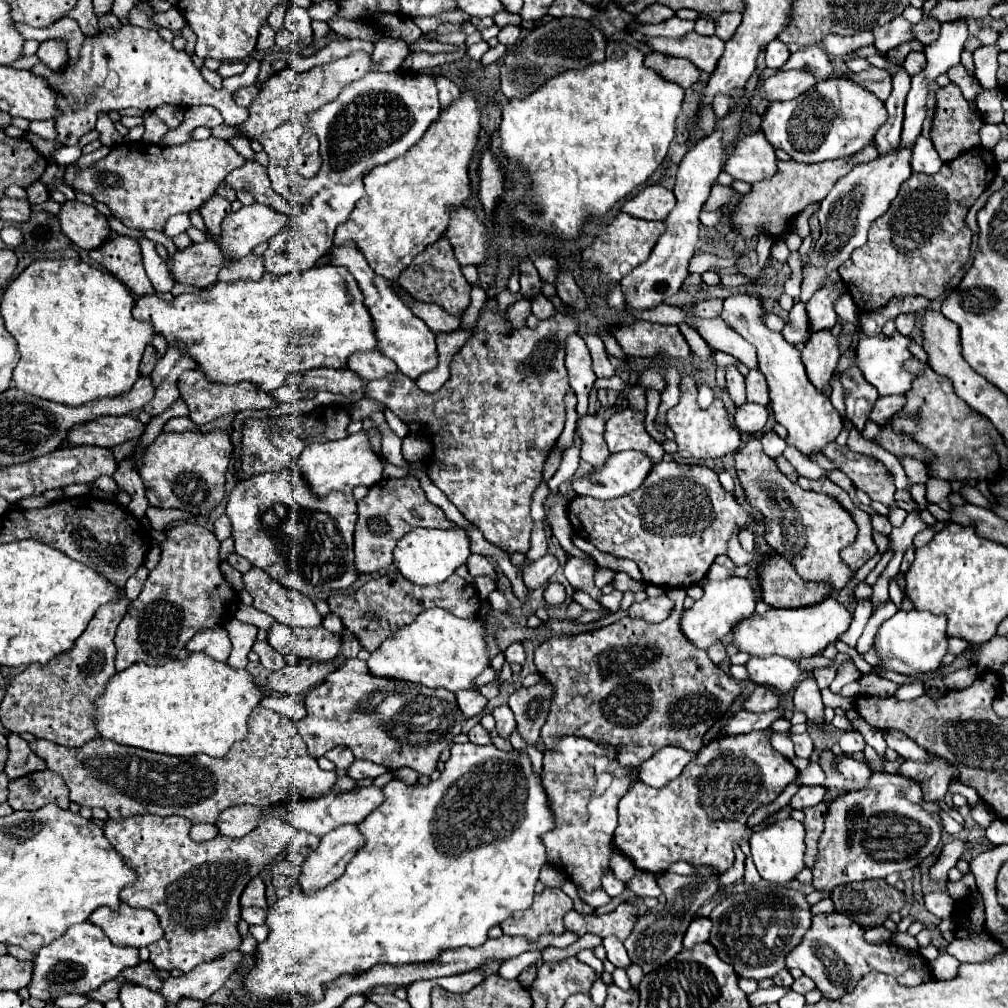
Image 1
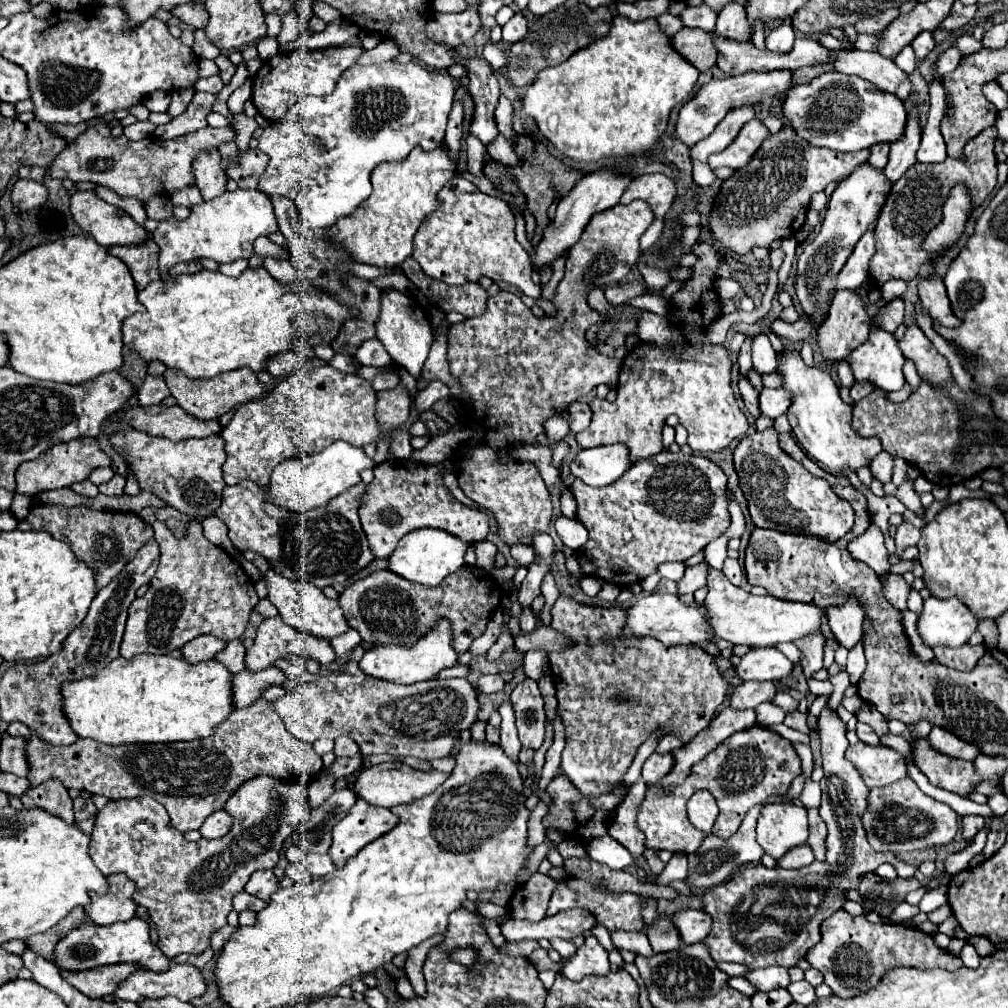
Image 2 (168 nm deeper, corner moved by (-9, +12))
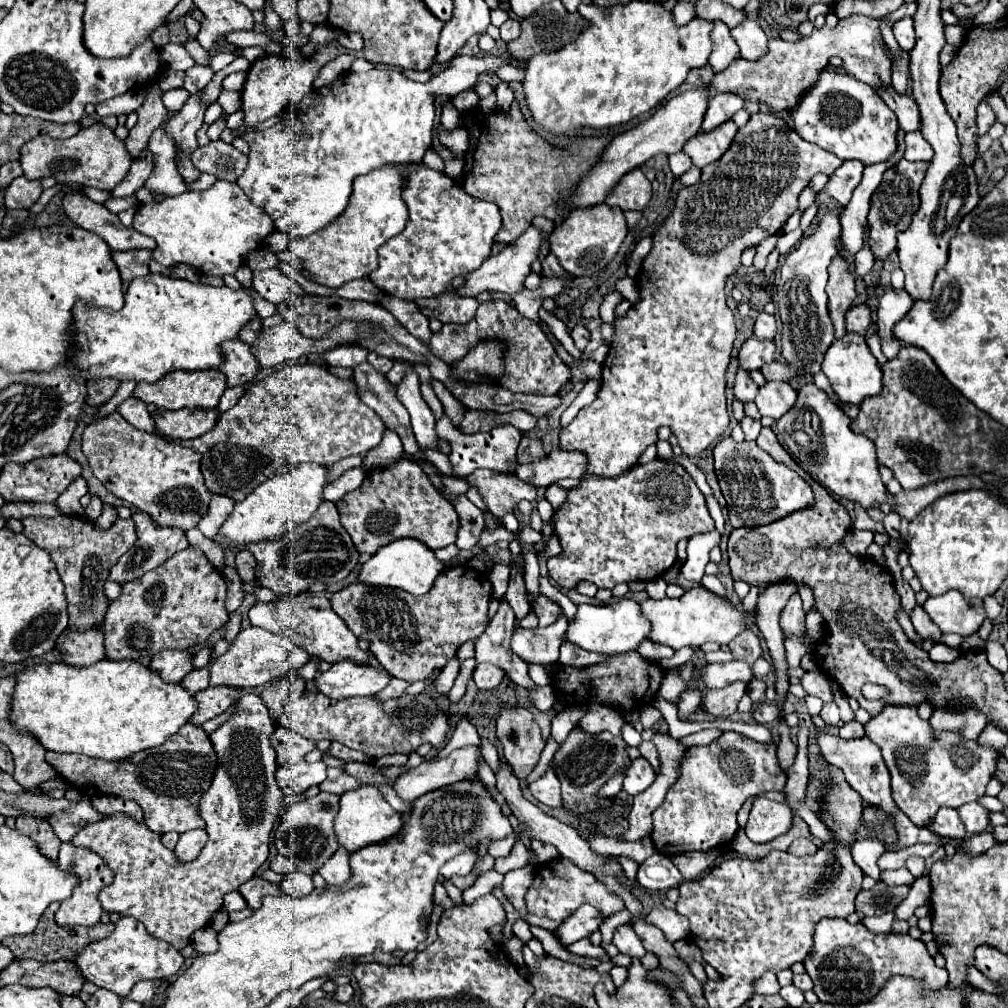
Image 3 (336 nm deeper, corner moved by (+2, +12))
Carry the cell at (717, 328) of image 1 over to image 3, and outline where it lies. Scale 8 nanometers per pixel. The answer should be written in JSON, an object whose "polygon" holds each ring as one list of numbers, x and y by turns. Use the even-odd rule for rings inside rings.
{"polygon":[[738,370,736,372,736,384,734,384,734,398,740,404,754,402,756,390,758,390,758,386,748,378,748,372,746,370]]}

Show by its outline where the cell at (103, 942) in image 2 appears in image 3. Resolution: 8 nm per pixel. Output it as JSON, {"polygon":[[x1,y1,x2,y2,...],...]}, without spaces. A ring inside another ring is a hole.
{"polygon":[[120,918,116,922,114,932,108,938,86,946,86,950,76,960,80,962,80,970,86,976,86,980,118,996,126,996,132,990,132,986,140,980,170,978,184,964,184,958,178,950,172,950,172,946,160,942,158,938,152,938,152,934,146,932,144,924,140,924,134,918]]}

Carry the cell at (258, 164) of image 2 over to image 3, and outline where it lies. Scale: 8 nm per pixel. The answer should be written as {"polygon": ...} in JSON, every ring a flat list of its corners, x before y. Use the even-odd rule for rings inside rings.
{"polygon":[[222,140,210,142,208,146,196,148,192,152,192,164,200,172,210,172,218,180,236,182,240,178,240,172,246,168,248,158,240,154,232,144,226,144]]}

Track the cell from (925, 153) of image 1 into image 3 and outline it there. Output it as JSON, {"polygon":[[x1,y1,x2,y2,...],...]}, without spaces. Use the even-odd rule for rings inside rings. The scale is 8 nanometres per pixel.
{"polygon":[[916,130,916,132,908,132,906,134,906,150,904,150,904,158,910,160,910,162,918,162,918,160,924,160,924,162,930,162,932,156,934,156,934,150,932,146,922,138,922,134]]}

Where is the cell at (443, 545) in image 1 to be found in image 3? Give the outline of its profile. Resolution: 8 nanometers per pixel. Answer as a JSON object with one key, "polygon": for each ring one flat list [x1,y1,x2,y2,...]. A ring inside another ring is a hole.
{"polygon":[[404,538,400,542,390,542,384,550,378,550,368,562,362,564,358,582,366,586,386,586,386,588,400,588,410,594,426,594,434,582,434,578,444,570,444,564,434,556,428,546,416,542,412,538]]}

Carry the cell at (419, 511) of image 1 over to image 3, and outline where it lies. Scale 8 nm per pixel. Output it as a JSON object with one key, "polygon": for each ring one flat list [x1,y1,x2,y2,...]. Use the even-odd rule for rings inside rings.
{"polygon":[[402,458,386,470,368,472,362,486,336,502,336,508,340,512,342,526,350,534,358,552,376,554,378,548,398,538,420,540,430,550,456,542,458,514,454,506,430,484,422,468,408,458]]}

